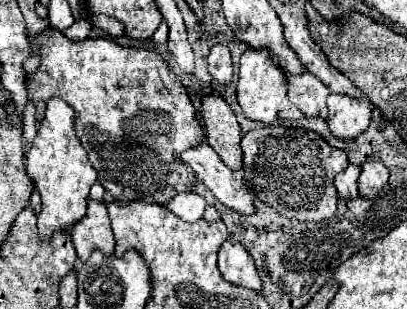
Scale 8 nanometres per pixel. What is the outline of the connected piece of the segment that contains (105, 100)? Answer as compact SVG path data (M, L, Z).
M47 28L39 34L27 34L31 48L39 48L39 68L25 82L31 102L35 104L35 120L41 122L49 98L61 98L75 110L75 132L87 150L93 168L99 172L99 184L117 202L145 200L147 204L169 204L173 196L187 194L197 184L195 172L179 158L183 150L201 144L205 132L195 118L195 108L187 88L171 72L169 64L151 48L121 46L113 38L89 38L87 42L71 42L61 30Z

